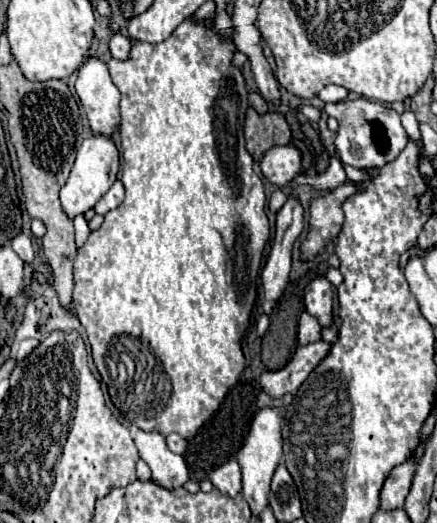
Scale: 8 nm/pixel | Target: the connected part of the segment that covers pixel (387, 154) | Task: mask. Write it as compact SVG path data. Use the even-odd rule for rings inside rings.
M357 98L357 100L325 104L325 112L339 120L335 148L341 162L349 166L355 166L355 168L383 166L395 160L397 154L407 146L407 132L401 126L401 118L393 108L371 102L367 98Z

